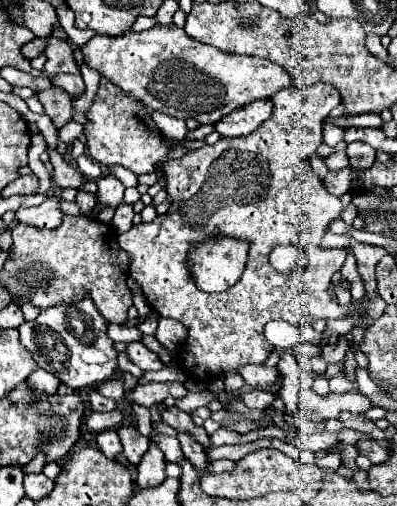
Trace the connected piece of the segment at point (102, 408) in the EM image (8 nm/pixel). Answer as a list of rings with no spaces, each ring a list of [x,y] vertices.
[[[89,390],[89,402],[91,402],[91,408],[97,412],[111,412],[117,408],[115,400],[101,396],[97,390]]]

